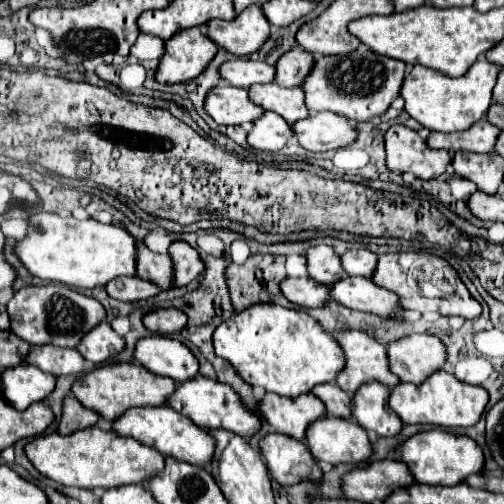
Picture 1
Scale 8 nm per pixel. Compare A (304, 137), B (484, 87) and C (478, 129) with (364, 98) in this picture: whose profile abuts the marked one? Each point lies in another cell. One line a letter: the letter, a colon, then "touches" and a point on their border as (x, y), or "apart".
A: touches (336, 114)
B: touches (403, 80)
C: apart

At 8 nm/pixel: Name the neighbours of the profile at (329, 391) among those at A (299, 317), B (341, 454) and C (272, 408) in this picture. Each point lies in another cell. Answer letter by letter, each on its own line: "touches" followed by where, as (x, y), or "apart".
A: touches (321, 383)
B: touches (339, 417)
C: touches (321, 401)

